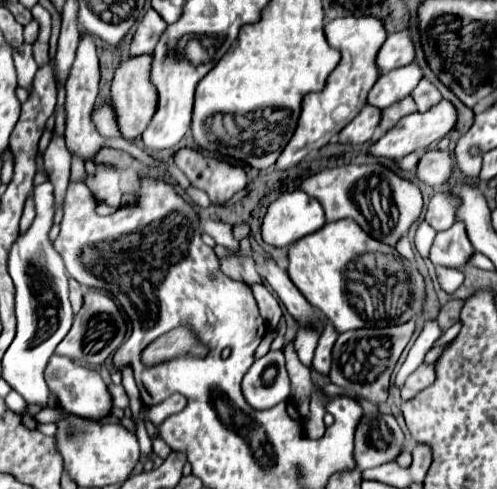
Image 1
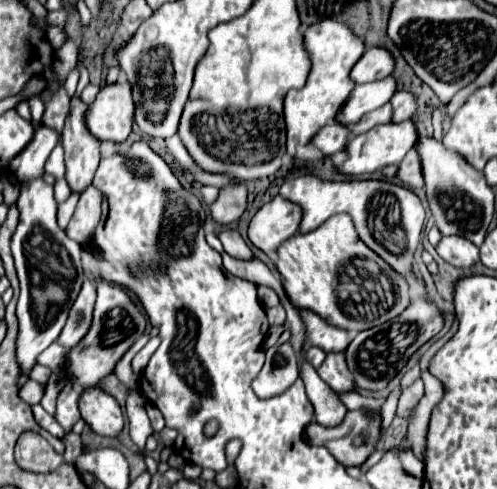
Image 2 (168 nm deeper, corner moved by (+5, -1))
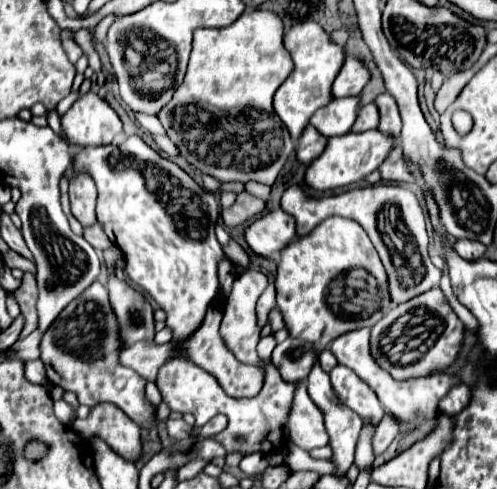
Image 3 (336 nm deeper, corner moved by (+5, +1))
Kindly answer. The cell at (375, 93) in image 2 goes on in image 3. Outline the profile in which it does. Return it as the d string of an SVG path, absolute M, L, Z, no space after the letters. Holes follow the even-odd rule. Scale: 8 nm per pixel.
M358 96L330 100L324 108L316 110L310 124L326 138L350 132L358 108Z

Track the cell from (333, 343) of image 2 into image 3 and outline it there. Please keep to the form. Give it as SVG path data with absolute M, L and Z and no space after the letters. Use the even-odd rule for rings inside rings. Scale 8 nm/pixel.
M360 328L348 334L338 336L336 340L332 340L330 350L334 352L334 356L338 358L338 362L342 366L348 366L350 370L354 370L362 382L366 382L372 392L378 396L380 404L384 406L384 410L388 414L392 414L398 422L402 422L402 432L412 432L416 430L422 422L426 420L434 420L440 414L438 402L456 386L460 384L460 380L452 374L432 374L426 378L408 378L408 380L394 380L384 368L380 368L374 360L374 356L370 354L370 328Z

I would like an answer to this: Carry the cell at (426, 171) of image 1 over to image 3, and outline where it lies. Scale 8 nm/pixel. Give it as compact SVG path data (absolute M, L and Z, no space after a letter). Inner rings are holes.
M394 146L378 170L382 180L386 182L400 182L400 184L414 182L414 176L406 170L406 162L402 162L402 146Z

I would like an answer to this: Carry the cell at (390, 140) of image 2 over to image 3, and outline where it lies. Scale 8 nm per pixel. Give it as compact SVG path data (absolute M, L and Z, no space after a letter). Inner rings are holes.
M368 130L368 132L360 132L360 134L348 132L342 136L328 138L324 152L314 162L310 162L310 166L306 168L304 180L310 188L314 188L318 192L344 188L348 184L360 182L382 164L382 160L386 158L386 152L390 152L390 146L394 146L394 140L390 140L390 136L386 136L378 130Z

